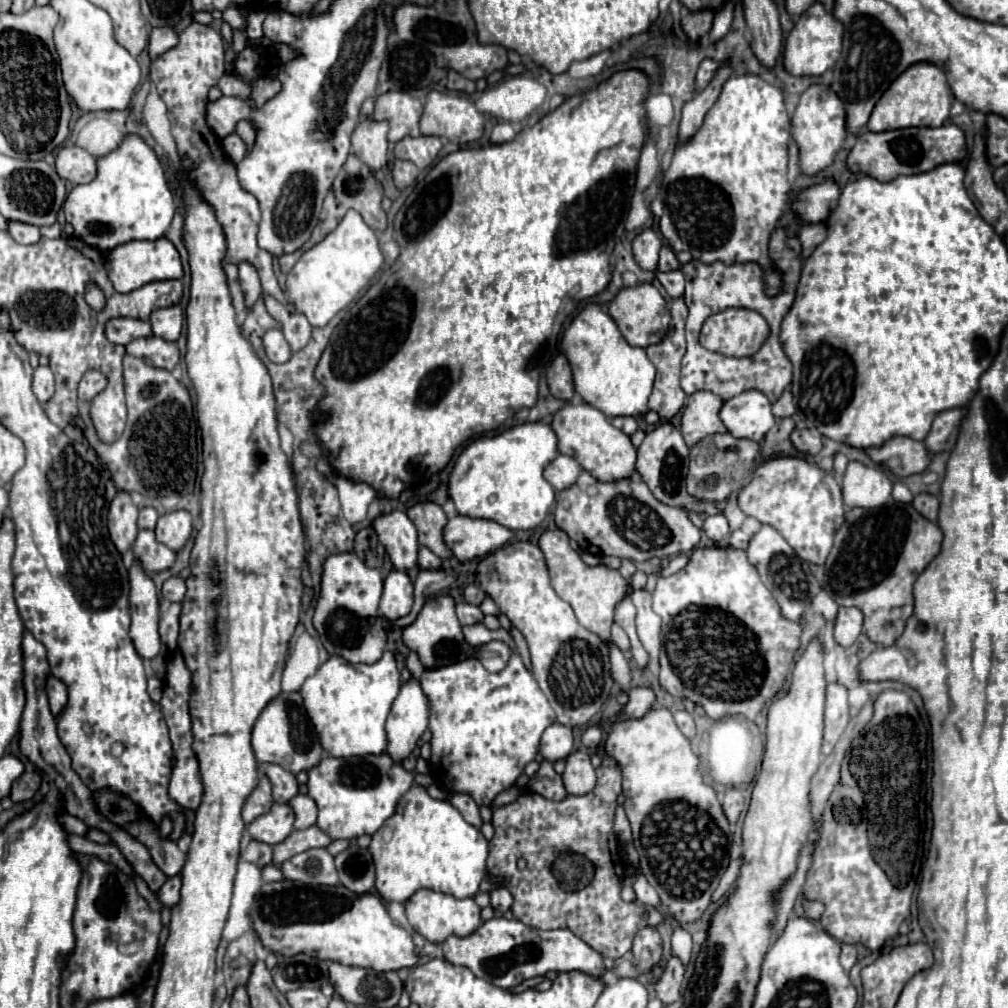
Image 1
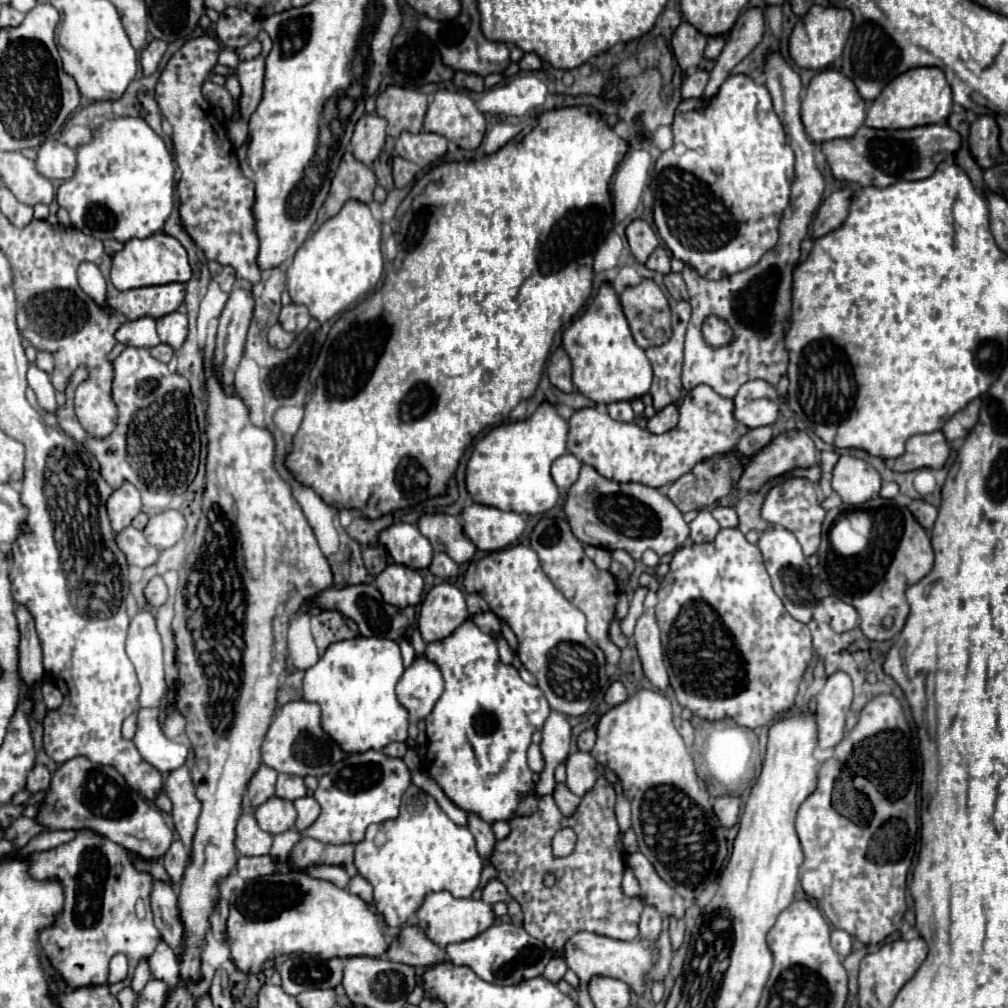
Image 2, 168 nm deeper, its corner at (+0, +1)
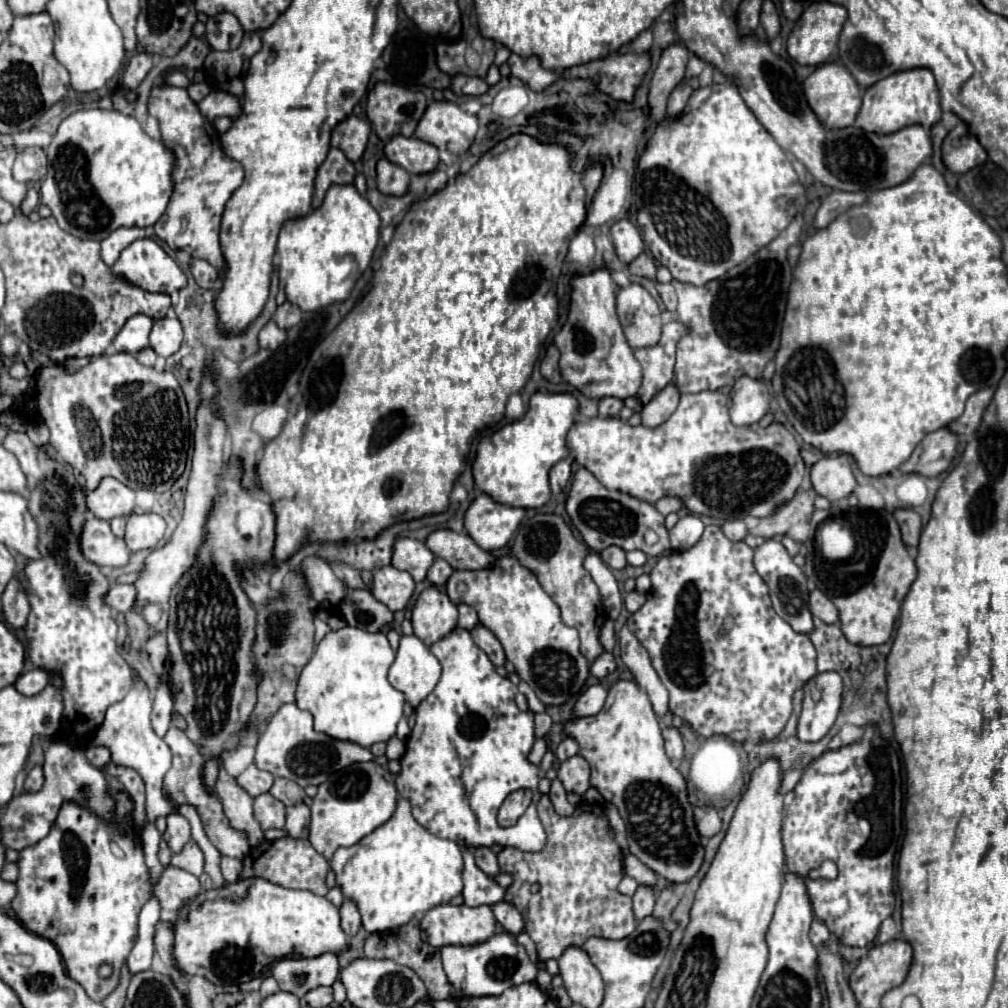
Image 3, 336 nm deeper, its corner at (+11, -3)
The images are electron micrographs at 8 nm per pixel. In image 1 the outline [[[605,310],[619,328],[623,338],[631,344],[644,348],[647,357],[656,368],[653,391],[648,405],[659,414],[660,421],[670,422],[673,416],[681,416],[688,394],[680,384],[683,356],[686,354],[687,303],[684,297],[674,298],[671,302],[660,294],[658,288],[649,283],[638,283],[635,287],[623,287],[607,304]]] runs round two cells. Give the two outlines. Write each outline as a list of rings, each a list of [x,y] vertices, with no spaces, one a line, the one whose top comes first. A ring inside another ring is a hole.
[[[638,283],[635,287],[623,287],[607,304],[605,310],[619,328],[623,338],[638,348],[647,349],[651,344],[664,340],[671,321],[669,302],[658,288],[649,283]]]
[[[684,297],[674,298],[669,302],[671,321],[664,340],[651,344],[645,353],[656,368],[653,391],[649,396],[648,405],[651,410],[659,414],[660,421],[670,422],[675,420],[673,416],[681,416],[688,394],[684,392],[680,384],[680,372],[683,356],[686,354],[686,321],[688,318],[687,303]]]

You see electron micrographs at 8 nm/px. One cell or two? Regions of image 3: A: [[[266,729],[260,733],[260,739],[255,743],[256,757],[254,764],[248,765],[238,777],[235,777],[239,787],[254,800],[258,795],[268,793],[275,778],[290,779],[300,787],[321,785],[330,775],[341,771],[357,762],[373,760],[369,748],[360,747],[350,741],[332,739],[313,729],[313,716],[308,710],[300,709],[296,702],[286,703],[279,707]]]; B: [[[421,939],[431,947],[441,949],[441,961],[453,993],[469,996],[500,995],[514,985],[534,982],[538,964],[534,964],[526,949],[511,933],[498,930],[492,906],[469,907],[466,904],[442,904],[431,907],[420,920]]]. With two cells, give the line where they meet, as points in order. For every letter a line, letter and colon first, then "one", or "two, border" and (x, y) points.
A: two, border (254, 764), (262, 770), (267, 770), (275, 777)
B: two, border (498, 930), (480, 942), (446, 945), (440, 948)

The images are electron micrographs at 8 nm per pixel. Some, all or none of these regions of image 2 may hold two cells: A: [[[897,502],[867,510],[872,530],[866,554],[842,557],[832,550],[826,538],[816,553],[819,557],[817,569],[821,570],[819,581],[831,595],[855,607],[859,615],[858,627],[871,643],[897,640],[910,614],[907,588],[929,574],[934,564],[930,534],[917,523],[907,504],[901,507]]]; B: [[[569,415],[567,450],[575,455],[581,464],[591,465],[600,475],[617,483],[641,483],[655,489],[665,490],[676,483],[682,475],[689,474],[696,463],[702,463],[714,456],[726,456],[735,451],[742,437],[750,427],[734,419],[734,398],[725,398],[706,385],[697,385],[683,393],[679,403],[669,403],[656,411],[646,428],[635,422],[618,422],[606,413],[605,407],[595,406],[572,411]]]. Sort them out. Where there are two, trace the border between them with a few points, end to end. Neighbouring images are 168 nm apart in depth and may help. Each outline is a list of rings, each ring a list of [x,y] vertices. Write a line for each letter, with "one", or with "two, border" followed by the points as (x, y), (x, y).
A: one
B: two, border (679, 403), (678, 420), (671, 429), (660, 433), (653, 433), (646, 428)

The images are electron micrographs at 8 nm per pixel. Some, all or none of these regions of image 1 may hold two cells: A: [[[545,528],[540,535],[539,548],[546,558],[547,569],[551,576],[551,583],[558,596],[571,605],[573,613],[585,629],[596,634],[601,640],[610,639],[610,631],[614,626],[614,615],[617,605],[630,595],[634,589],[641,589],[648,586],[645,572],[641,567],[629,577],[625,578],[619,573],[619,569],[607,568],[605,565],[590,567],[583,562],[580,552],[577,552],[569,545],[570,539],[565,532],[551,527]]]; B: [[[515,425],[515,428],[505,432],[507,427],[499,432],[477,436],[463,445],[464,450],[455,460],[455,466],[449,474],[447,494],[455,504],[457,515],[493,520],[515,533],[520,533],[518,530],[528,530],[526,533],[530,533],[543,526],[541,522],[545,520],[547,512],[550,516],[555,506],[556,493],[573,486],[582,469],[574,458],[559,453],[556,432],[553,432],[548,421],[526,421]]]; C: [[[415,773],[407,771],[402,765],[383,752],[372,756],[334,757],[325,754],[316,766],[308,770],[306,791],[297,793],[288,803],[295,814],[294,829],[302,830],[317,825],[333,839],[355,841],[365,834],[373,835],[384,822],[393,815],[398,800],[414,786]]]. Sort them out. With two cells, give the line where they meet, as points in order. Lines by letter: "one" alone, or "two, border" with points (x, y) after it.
A: one
B: two, border (560, 453), (543, 469), (544, 479), (556, 492)
C: two, border (306, 791), (317, 808), (316, 824)

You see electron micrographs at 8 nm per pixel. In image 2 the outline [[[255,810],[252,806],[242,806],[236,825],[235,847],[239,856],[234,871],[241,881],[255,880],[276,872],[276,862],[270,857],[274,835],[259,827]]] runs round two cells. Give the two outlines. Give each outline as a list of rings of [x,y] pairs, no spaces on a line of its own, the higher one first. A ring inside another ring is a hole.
[[[242,806],[235,831],[235,847],[239,855],[270,855],[274,835],[263,831],[255,818],[256,808]]]
[[[239,855],[234,871],[240,877],[241,881],[255,880],[260,877],[266,877],[276,872],[276,862],[270,855],[246,856]]]

